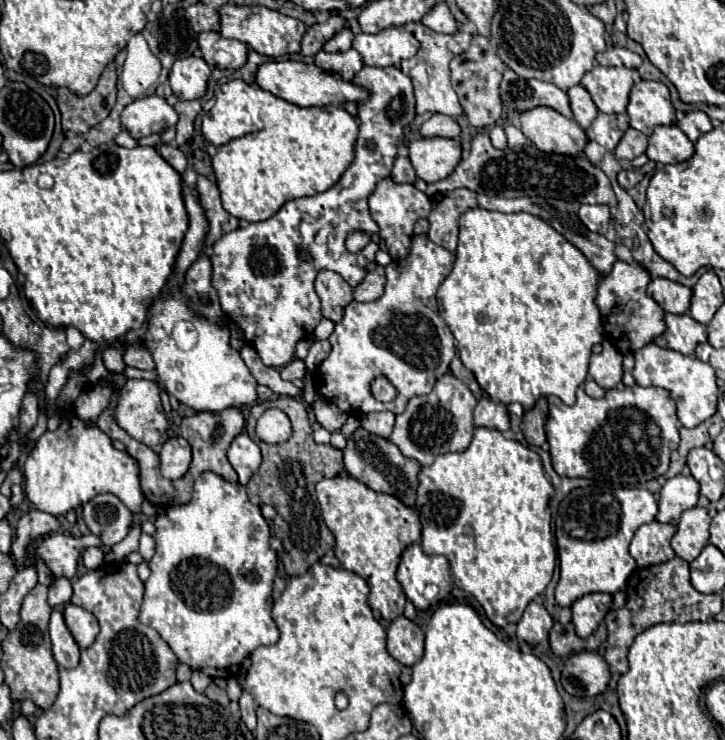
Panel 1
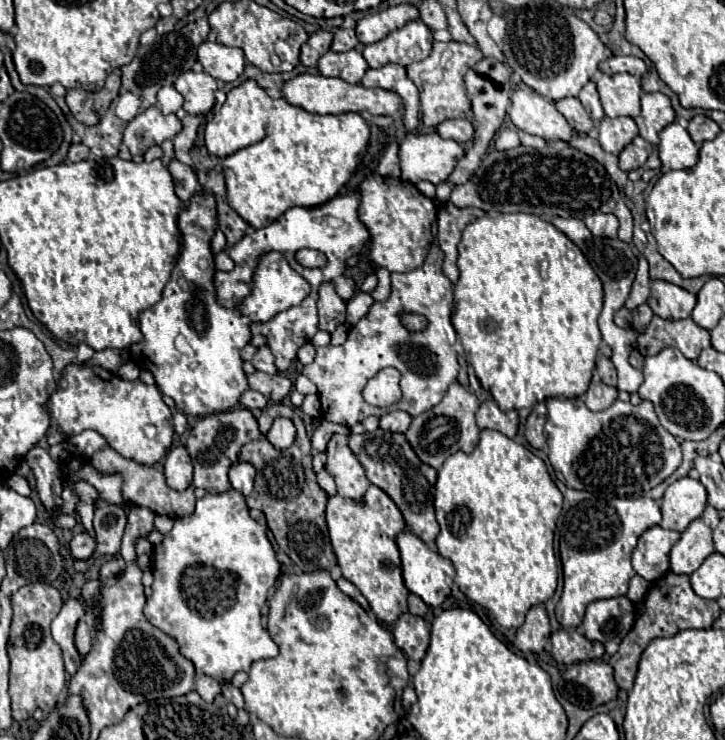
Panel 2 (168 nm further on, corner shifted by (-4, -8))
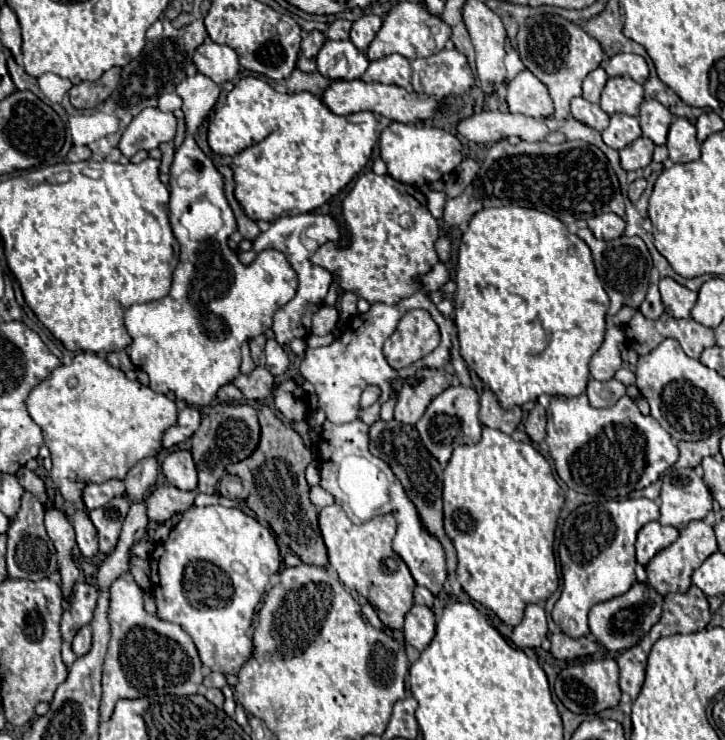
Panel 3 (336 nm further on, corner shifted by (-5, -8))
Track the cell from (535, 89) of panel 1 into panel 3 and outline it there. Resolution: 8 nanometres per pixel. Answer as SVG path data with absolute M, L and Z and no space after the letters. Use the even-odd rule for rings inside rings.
M574 97L572 99L572 117L590 125L596 131L604 131L608 127L608 121L610 121L610 115L604 113L600 109L600 105L590 103L584 97Z

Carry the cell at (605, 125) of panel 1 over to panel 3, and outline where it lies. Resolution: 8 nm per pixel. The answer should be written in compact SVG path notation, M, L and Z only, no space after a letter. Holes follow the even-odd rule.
M614 113L610 117L610 125L602 131L602 139L608 147L620 151L626 145L630 145L632 141L636 141L642 135L640 131L640 123L638 117L632 115L624 115L624 113Z

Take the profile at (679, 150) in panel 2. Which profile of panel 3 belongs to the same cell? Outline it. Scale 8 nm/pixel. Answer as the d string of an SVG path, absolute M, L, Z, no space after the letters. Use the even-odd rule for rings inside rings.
M676 117L668 133L668 153L674 163L690 163L700 157L700 143L696 139L696 127L684 119Z

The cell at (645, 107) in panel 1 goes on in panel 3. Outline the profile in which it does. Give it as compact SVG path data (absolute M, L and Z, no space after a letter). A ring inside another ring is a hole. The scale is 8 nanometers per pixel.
M648 99L640 105L640 127L642 135L652 139L656 145L664 145L668 137L668 127L674 115L656 99Z

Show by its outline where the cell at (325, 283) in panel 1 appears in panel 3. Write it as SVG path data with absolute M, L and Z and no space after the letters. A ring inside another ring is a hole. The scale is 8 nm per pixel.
M322 307L312 319L312 333L314 335L328 335L338 321L336 307Z

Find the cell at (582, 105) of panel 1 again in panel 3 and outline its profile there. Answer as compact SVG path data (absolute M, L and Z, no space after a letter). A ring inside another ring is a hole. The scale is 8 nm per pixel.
M602 67L594 69L592 73L588 73L586 79L584 79L584 85L582 85L582 91L584 91L582 97L592 101L592 103L598 103L600 101L600 93L602 93L602 89L606 85L606 79L608 79L608 75L606 75L606 71Z

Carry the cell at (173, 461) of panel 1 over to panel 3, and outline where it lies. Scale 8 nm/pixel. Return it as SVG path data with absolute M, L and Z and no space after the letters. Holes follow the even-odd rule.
M178 449L178 451L168 453L166 459L162 461L162 473L170 485L174 485L182 491L196 489L196 485L198 485L196 465L192 461L190 451Z

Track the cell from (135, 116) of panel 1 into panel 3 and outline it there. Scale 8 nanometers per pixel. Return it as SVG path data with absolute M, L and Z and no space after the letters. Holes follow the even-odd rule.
M148 107L140 111L122 133L118 149L128 159L140 149L156 149L160 143L172 141L176 135L176 117L160 109Z

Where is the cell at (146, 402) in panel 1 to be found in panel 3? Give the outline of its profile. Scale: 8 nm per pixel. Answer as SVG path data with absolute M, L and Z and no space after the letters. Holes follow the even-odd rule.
M78 353L68 365L60 365L54 373L36 385L26 399L32 421L42 429L44 445L50 449L52 471L50 479L58 487L64 499L82 507L82 491L88 483L104 483L108 479L124 479L130 467L138 459L156 455L160 451L160 437L176 421L176 403L166 395L152 391L140 381L130 381L120 369L108 365L108 361L96 353Z

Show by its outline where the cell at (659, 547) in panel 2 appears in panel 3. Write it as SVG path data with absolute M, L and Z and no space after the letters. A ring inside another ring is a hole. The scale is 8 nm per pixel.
M658 521L646 523L638 531L638 541L636 541L636 561L640 565L646 565L658 551L666 549L672 545L678 537L678 529L674 527L664 527Z

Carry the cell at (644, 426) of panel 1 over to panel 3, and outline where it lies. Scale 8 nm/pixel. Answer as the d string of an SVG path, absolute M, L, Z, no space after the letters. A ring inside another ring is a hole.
M586 393L578 397L554 397L548 407L548 425L546 425L546 443L550 457L556 463L558 477L574 491L586 495L602 495L612 499L628 499L632 491L644 489L654 483L668 467L678 461L678 447L672 443L672 437L654 421L650 415L642 415L636 403L624 395L612 407L596 409L588 403Z

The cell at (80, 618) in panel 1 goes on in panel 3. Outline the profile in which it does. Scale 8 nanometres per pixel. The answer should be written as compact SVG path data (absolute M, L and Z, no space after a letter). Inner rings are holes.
M84 625L72 639L72 651L76 655L86 655L90 651L90 647L92 647L92 629L90 629L90 625Z

